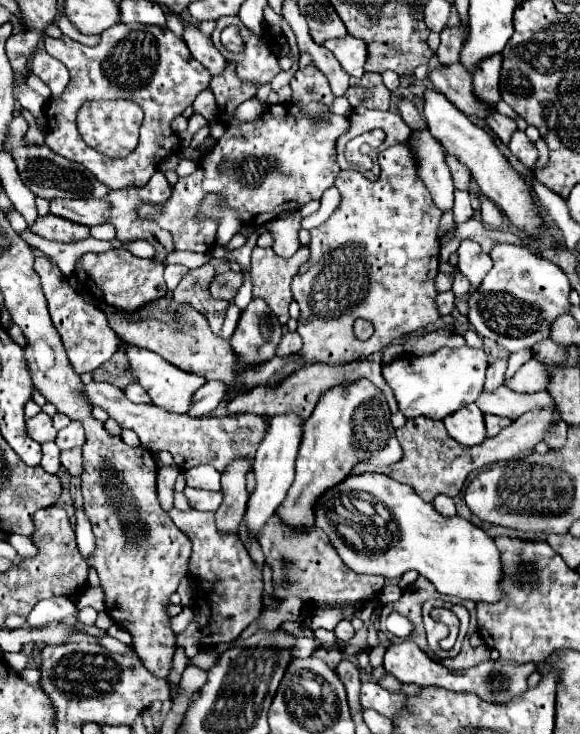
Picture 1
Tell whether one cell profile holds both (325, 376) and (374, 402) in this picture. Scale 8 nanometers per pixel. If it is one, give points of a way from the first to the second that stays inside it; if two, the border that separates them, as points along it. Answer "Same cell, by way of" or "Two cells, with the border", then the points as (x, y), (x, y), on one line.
Two cells, with the border (304, 420), (311, 416), (319, 399), (329, 389), (351, 385), (352, 382), (362, 378), (372, 381), (373, 385), (381, 391), (387, 400), (392, 414)

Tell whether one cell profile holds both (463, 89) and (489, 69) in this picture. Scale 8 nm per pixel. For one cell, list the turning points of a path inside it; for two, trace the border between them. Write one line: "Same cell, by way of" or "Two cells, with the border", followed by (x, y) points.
Two cells, with the border (472, 72), (474, 96), (477, 96), (478, 100), (481, 100), (484, 104), (487, 105), (487, 107), (495, 108)

